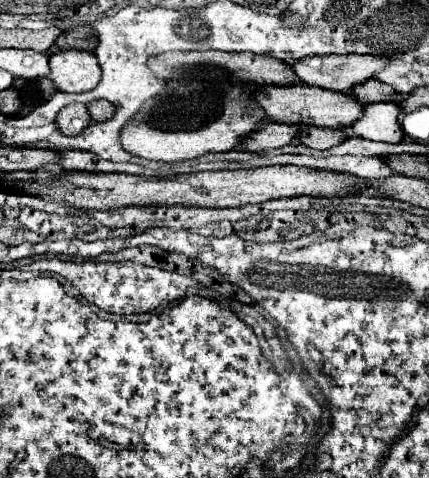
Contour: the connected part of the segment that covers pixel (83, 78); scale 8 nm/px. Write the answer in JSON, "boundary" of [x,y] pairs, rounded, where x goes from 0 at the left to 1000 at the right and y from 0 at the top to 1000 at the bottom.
{"boundary":[[[147,105],[114,121],[114,163],[142,192],[217,188],[235,167],[231,130],[217,109]]]}

